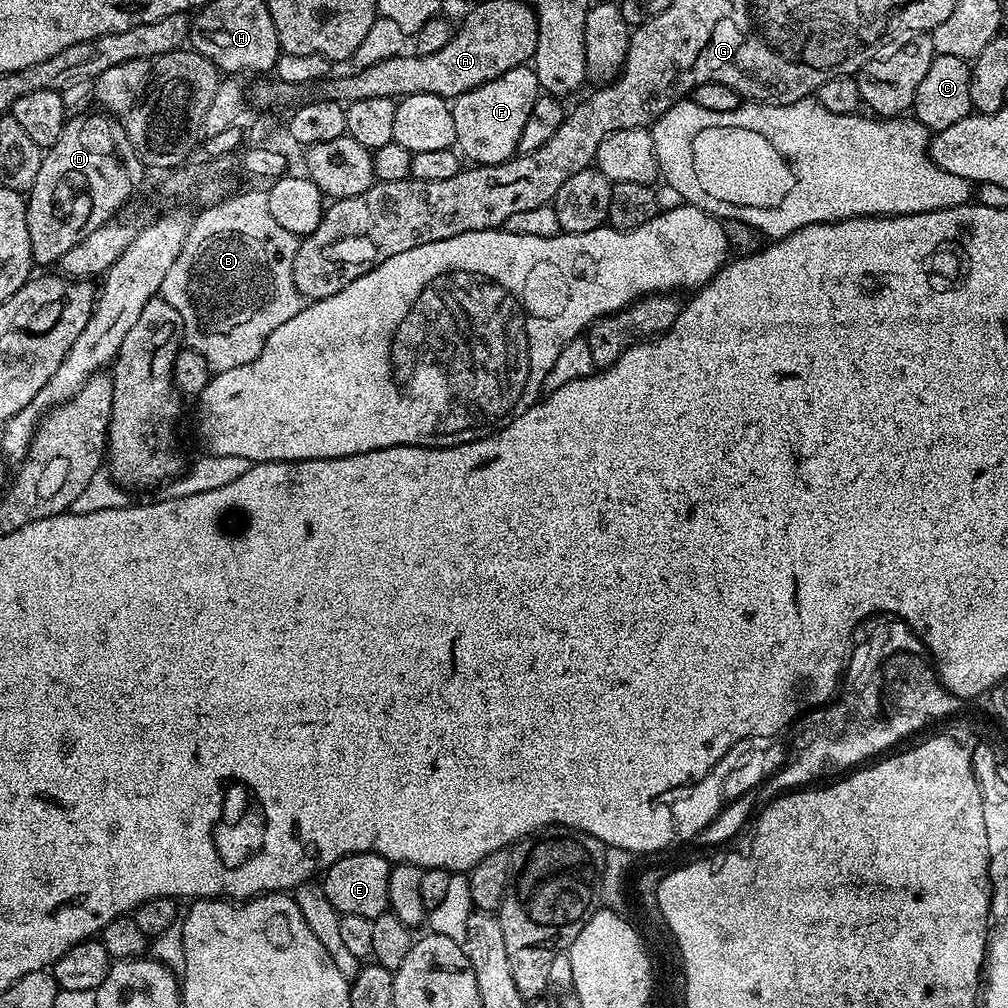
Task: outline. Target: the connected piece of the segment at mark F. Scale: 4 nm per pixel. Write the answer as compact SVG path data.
M525 66L506 70L506 74L455 97L451 101L454 134L456 135L455 147L462 153L463 159L475 162L477 165L501 164L517 155L522 138L522 129L526 126L526 118L530 118L530 110L534 110L534 102L541 94L542 89L536 77L535 67Z

